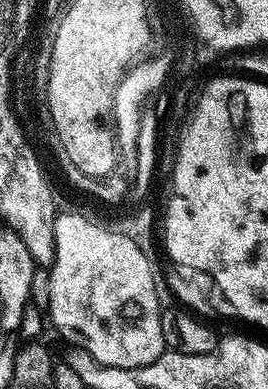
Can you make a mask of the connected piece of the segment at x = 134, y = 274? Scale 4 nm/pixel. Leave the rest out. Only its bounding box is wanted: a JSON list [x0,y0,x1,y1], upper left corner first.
[48,211,168,369]

